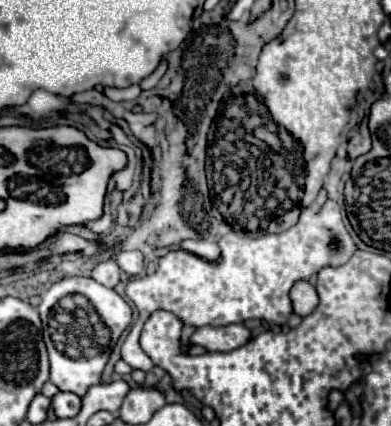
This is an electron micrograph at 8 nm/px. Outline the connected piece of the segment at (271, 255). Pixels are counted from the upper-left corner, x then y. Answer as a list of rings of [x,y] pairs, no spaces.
[[[327,200],[321,208],[307,206],[295,226],[281,234],[263,234],[257,238],[229,232],[219,240],[221,258],[207,262],[185,250],[171,250],[159,260],[159,268],[145,276],[133,278],[127,284],[127,296],[139,310],[139,320],[129,330],[121,358],[130,367],[145,372],[154,364],[139,346],[139,334],[147,318],[155,310],[167,310],[175,314],[183,326],[227,326],[243,324],[249,318],[263,318],[267,322],[283,326],[293,312],[289,290],[297,280],[309,280],[321,266],[341,266],[357,250],[353,238],[343,226],[337,202]]]

